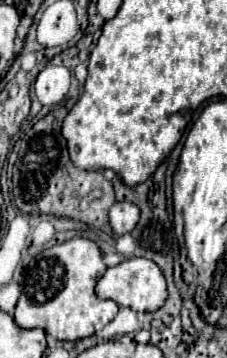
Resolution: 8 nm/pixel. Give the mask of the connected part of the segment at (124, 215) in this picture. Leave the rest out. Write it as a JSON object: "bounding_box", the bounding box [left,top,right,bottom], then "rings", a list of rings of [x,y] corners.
{"bounding_box":[110,202,140,236],"rings":[[[116,202],[110,208],[110,226],[118,236],[132,232],[132,228],[140,222],[140,208],[132,202]]]}

